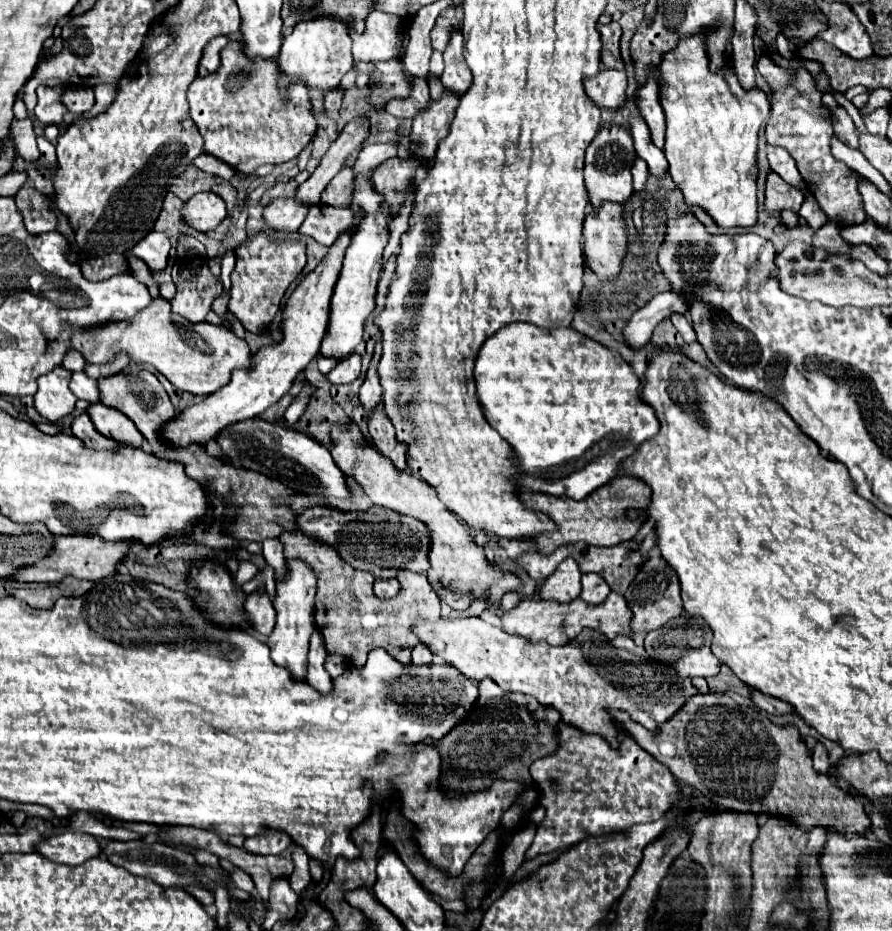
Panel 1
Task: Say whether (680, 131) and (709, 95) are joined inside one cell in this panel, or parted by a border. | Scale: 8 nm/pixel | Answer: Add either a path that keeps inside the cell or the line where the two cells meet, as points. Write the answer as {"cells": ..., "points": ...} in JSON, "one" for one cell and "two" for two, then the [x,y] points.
{"cells":"one","points":[[696,113]]}

